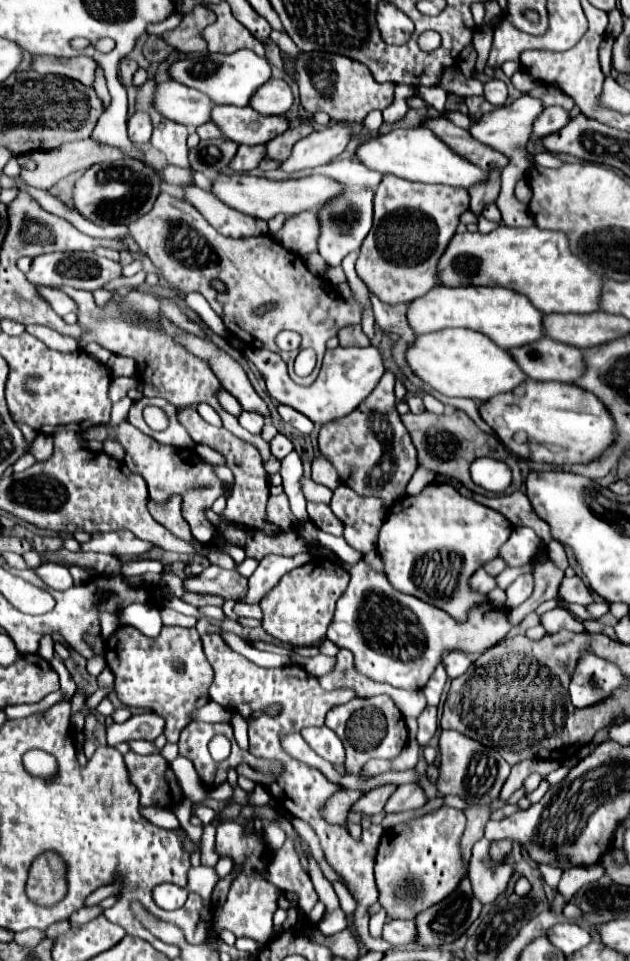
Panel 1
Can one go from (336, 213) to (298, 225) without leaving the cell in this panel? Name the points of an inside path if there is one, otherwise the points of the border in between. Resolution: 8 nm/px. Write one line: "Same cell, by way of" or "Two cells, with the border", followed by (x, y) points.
Two cells, with the border (318, 213), (319, 219), (321, 220), (321, 235), (319, 236), (318, 241), (318, 251)

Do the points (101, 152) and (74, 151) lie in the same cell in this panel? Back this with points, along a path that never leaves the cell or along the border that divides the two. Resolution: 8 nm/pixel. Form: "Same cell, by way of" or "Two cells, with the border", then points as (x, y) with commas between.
Same cell, by way of (88, 151)

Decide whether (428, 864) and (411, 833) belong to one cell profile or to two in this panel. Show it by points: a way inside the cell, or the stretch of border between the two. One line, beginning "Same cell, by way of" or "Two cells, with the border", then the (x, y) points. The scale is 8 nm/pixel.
Same cell, by way of (422, 849)

